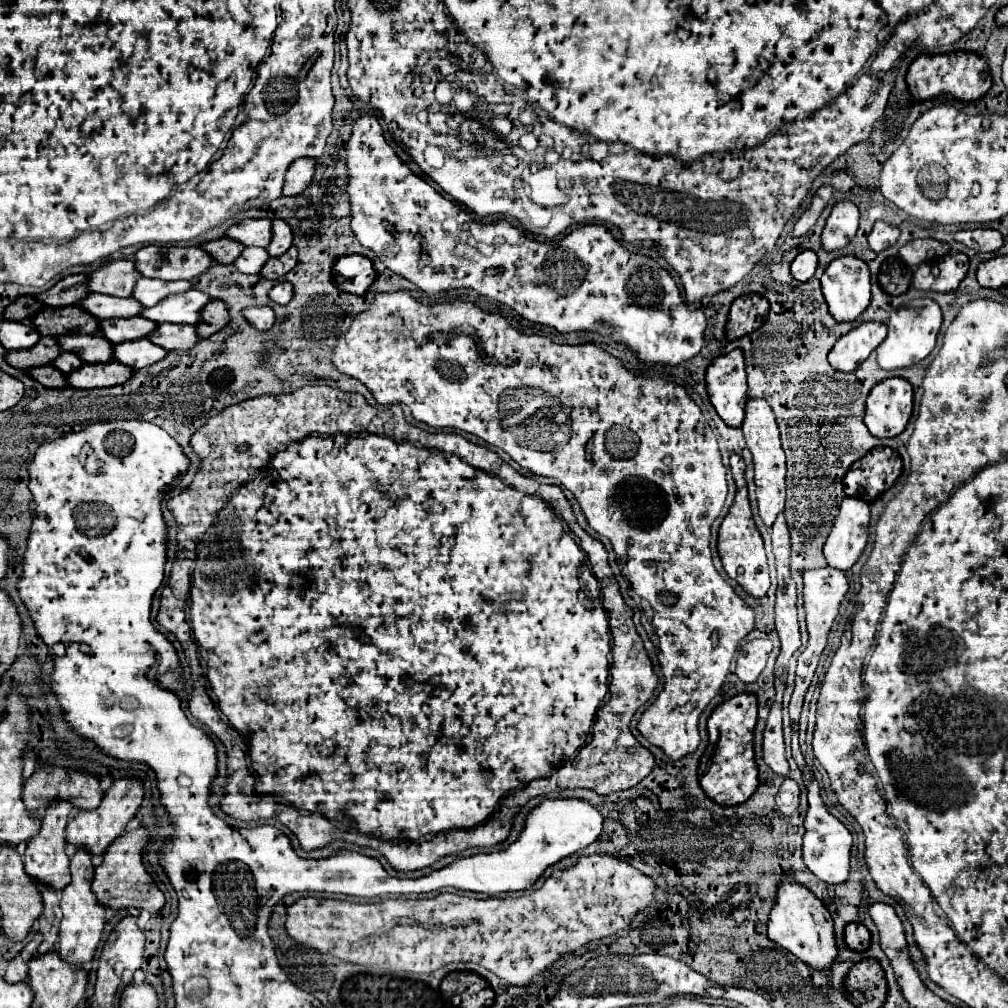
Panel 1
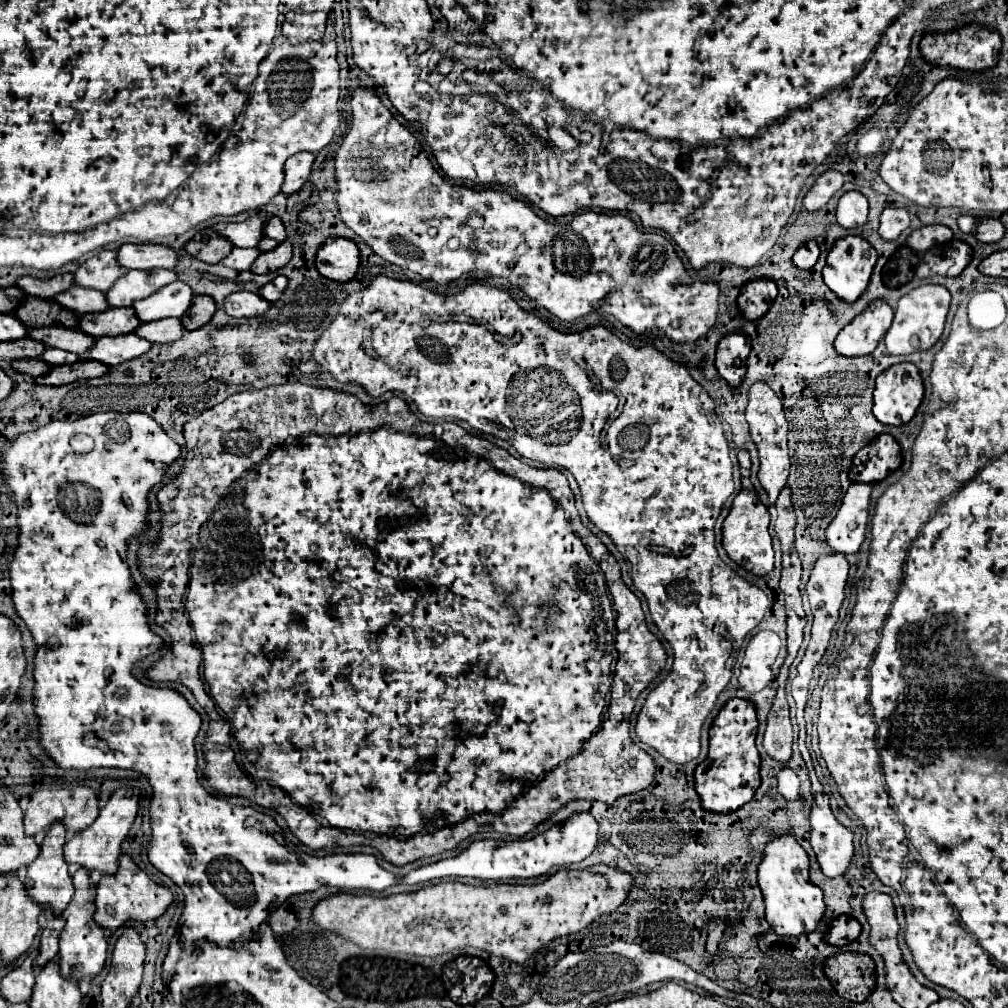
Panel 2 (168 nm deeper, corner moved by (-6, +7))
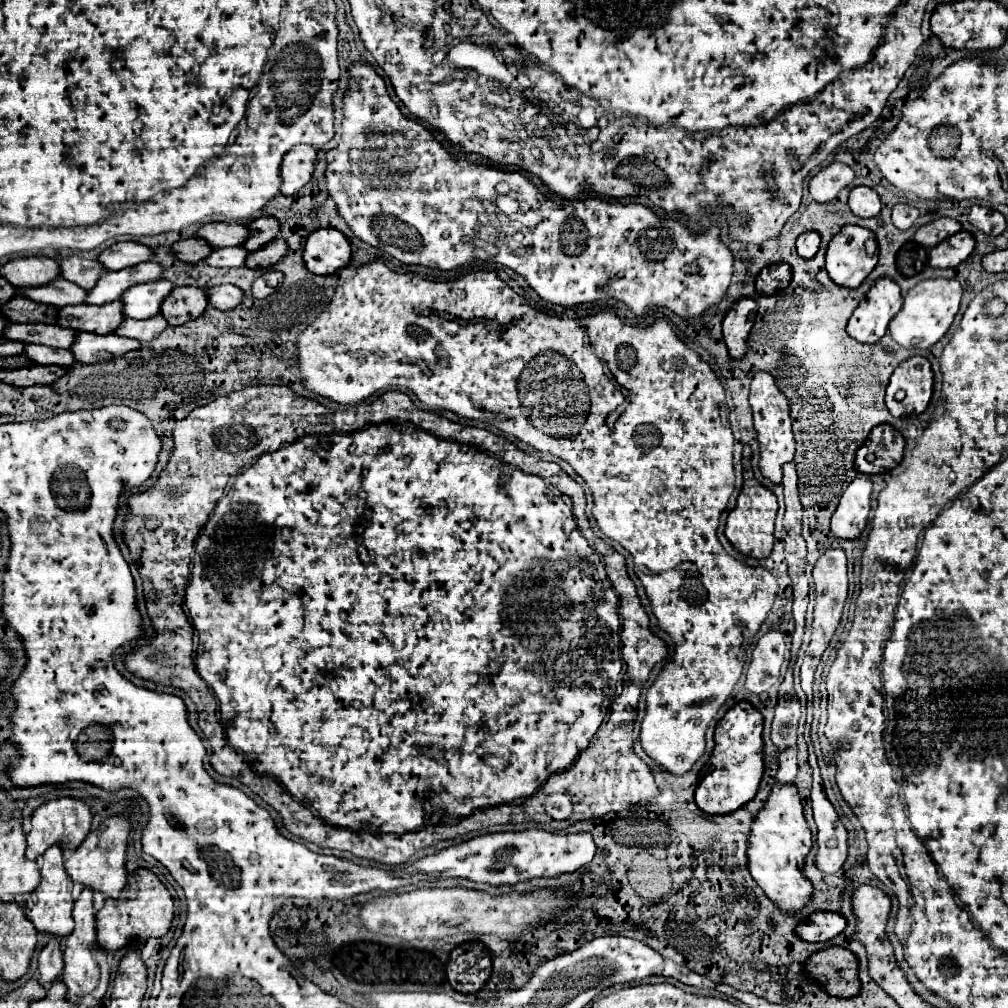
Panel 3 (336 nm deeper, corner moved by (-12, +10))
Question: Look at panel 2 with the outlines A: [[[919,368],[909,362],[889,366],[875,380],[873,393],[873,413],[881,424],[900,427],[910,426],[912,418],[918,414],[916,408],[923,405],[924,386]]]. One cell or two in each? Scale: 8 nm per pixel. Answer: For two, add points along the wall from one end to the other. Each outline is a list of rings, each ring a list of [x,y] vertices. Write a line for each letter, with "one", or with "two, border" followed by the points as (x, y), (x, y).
A: one

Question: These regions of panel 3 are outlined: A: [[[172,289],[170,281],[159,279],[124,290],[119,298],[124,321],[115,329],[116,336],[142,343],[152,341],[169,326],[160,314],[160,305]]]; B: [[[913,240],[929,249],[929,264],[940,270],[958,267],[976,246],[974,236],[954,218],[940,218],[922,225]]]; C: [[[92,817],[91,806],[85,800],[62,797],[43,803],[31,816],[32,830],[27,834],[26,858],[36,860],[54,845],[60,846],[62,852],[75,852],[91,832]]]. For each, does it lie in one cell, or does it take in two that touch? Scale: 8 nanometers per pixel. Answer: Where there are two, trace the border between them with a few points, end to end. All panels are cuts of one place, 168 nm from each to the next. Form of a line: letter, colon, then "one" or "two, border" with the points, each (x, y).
A: two, border (159, 314), (142, 319), (124, 318)
B: two, border (961, 230), (947, 236), (929, 249)
C: one

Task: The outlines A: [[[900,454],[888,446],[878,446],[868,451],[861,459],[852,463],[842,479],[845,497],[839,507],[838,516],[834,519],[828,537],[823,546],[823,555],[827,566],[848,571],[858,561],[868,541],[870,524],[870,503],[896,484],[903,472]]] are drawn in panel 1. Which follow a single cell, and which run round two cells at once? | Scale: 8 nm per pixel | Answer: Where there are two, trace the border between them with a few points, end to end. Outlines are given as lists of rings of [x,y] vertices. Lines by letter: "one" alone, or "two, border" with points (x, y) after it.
A: two, border (845, 496), (857, 496), (863, 498), (869, 504)

